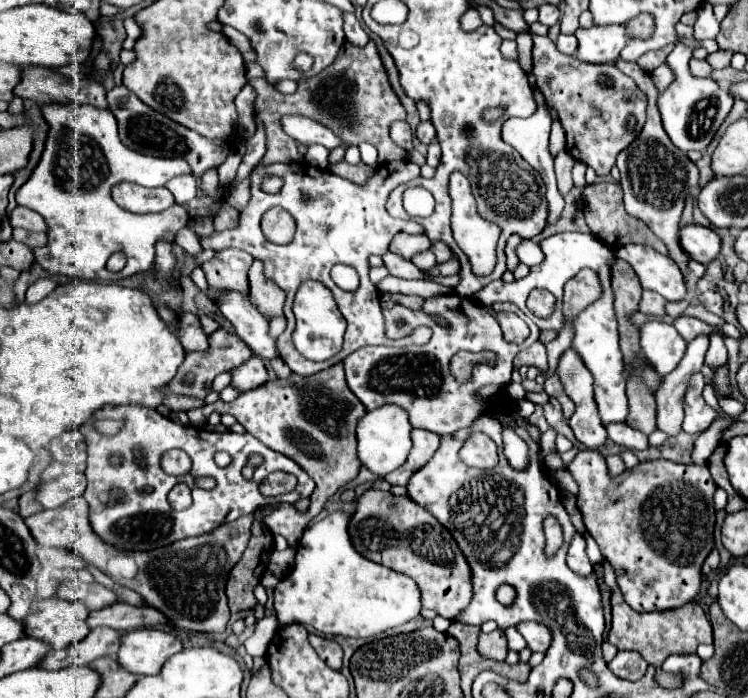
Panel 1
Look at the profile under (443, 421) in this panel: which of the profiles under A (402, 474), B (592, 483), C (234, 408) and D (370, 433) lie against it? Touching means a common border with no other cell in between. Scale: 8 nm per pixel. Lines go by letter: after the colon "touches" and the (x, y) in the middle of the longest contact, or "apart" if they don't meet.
A: touches (428, 430)
B: apart
C: touches (351, 389)
D: touches (395, 405)

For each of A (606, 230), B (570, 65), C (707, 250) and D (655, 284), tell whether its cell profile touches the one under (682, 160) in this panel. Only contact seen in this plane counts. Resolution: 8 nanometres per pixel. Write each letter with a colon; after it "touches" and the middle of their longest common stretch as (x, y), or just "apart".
A: touches (641, 220)
B: touches (646, 107)
C: touches (681, 246)
D: touches (676, 262)

